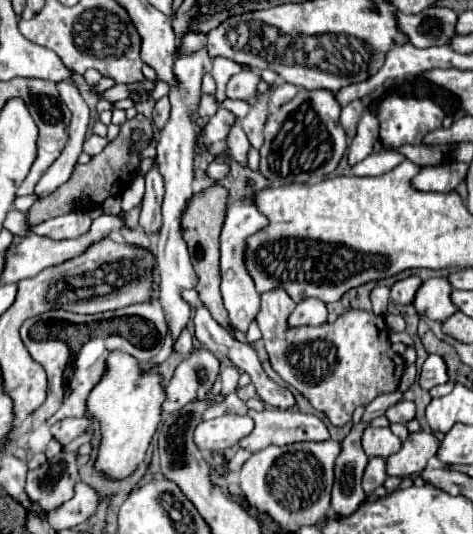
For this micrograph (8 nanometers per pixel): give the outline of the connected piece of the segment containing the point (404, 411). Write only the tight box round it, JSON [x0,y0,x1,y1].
[385,399,417,423]

